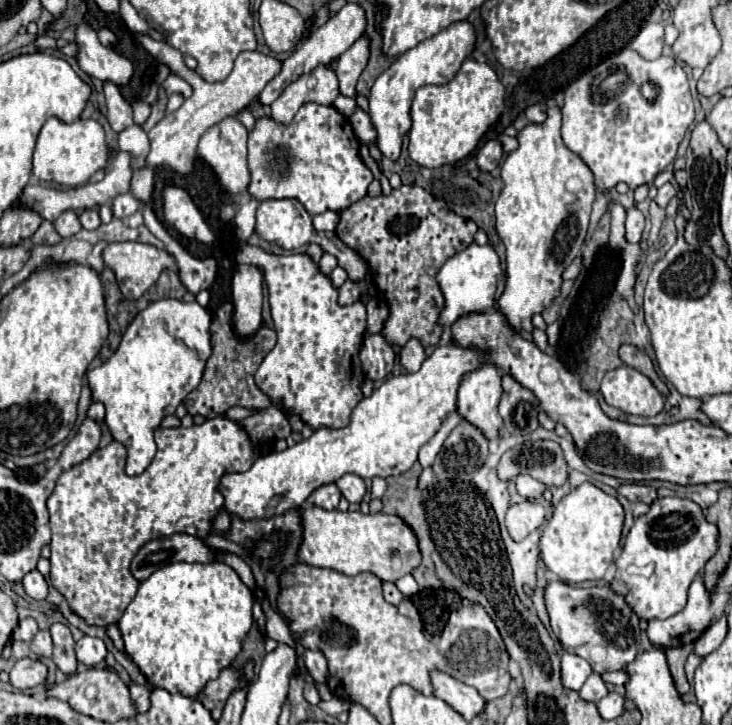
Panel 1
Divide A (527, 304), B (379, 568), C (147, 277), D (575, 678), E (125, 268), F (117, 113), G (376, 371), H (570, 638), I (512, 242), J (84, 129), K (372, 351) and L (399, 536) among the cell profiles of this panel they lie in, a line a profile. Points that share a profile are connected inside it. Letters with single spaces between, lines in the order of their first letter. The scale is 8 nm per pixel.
A I
B L
C E
D
F
G K
H
J

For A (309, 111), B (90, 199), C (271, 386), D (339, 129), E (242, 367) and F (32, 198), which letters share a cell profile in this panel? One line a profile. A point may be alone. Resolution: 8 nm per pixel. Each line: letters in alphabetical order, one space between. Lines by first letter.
A D
B F
C
E

